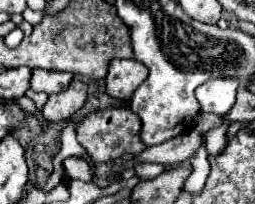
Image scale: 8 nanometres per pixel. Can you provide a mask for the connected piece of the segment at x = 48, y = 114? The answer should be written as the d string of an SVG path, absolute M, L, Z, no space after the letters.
M73 79L65 91L49 95L49 101L43 107L43 115L51 123L63 121L83 107L85 97L87 97L87 85L81 83L79 79Z

